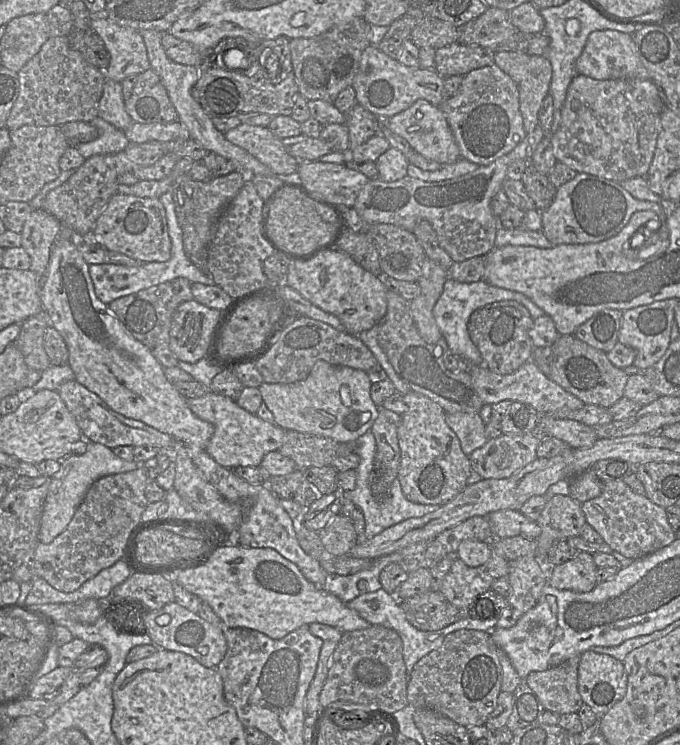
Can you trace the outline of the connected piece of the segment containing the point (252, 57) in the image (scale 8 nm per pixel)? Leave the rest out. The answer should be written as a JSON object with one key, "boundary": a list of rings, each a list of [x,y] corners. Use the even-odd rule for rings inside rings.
{"boundary":[[[280,36],[274,40],[266,40],[276,42],[276,46],[272,49],[265,49],[259,54],[253,54],[249,47],[244,47],[243,50],[243,41],[246,40],[239,37],[224,38],[212,50],[204,54],[204,60],[198,67],[198,81],[191,91],[193,98],[211,118],[230,118],[247,114],[268,114],[272,117],[278,115],[291,116],[294,99],[299,94],[299,89],[292,67],[290,39]],[[233,46],[239,47],[240,51],[246,54],[253,76],[247,76],[243,71],[230,69],[226,66],[224,54],[228,48]],[[271,50],[281,51],[283,55],[281,81],[279,83],[272,83],[268,77],[268,70],[265,71],[266,59]]]}

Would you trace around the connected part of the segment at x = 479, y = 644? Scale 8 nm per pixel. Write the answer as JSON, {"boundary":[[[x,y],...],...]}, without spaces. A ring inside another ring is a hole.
{"boundary":[[[461,629],[447,635],[442,645],[414,666],[407,686],[408,703],[416,709],[431,709],[466,728],[484,725],[494,711],[501,692],[502,666],[499,648],[489,632]]]}

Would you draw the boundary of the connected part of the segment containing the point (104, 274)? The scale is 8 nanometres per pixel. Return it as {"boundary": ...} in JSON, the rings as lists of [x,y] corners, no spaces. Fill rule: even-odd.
{"boundary":[[[172,190],[167,191],[159,198],[165,209],[168,234],[171,239],[171,257],[166,262],[143,263],[136,267],[117,265],[112,263],[89,265],[89,273],[94,286],[96,296],[106,305],[112,301],[137,293],[141,290],[171,282],[177,278],[186,278],[191,283],[202,283],[205,285],[215,285],[209,271],[203,272],[196,267],[187,257],[183,247],[183,234],[178,224]]]}

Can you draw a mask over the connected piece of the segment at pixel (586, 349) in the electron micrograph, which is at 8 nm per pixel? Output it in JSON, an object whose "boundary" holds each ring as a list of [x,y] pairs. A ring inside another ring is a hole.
{"boundary":[[[559,335],[549,347],[534,347],[532,359],[539,369],[585,404],[609,408],[624,396],[628,375],[622,368],[613,365],[607,354],[572,335]]]}

